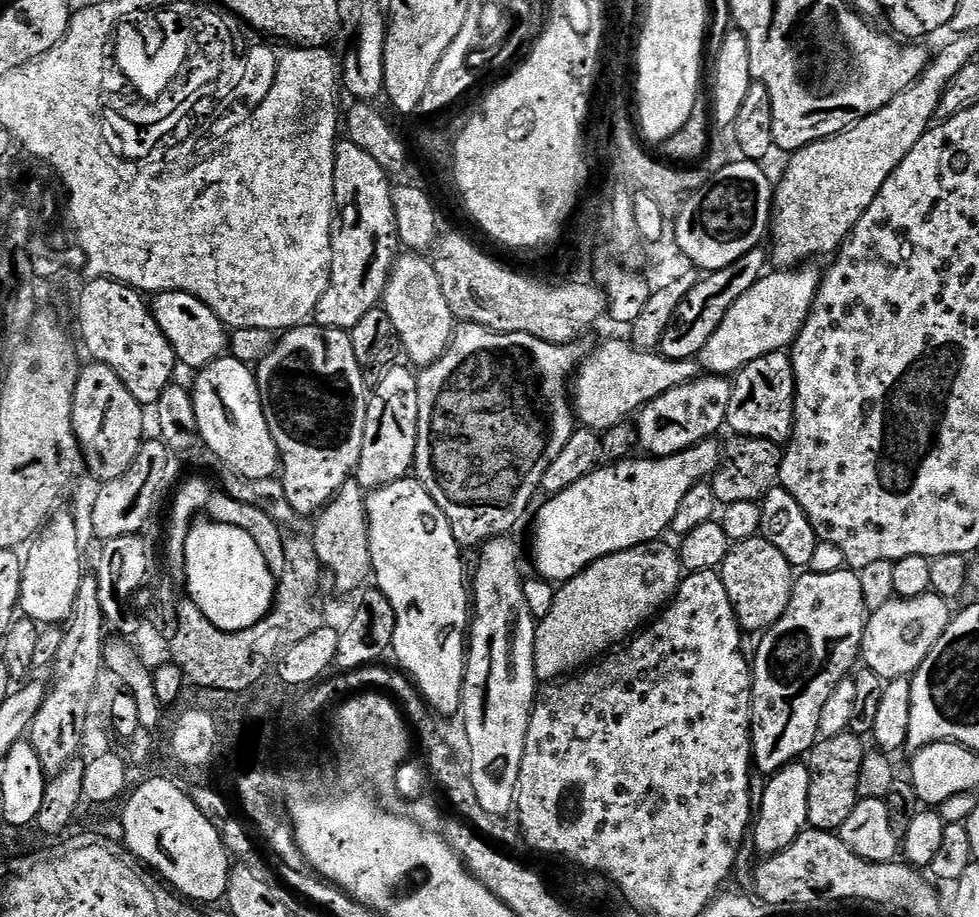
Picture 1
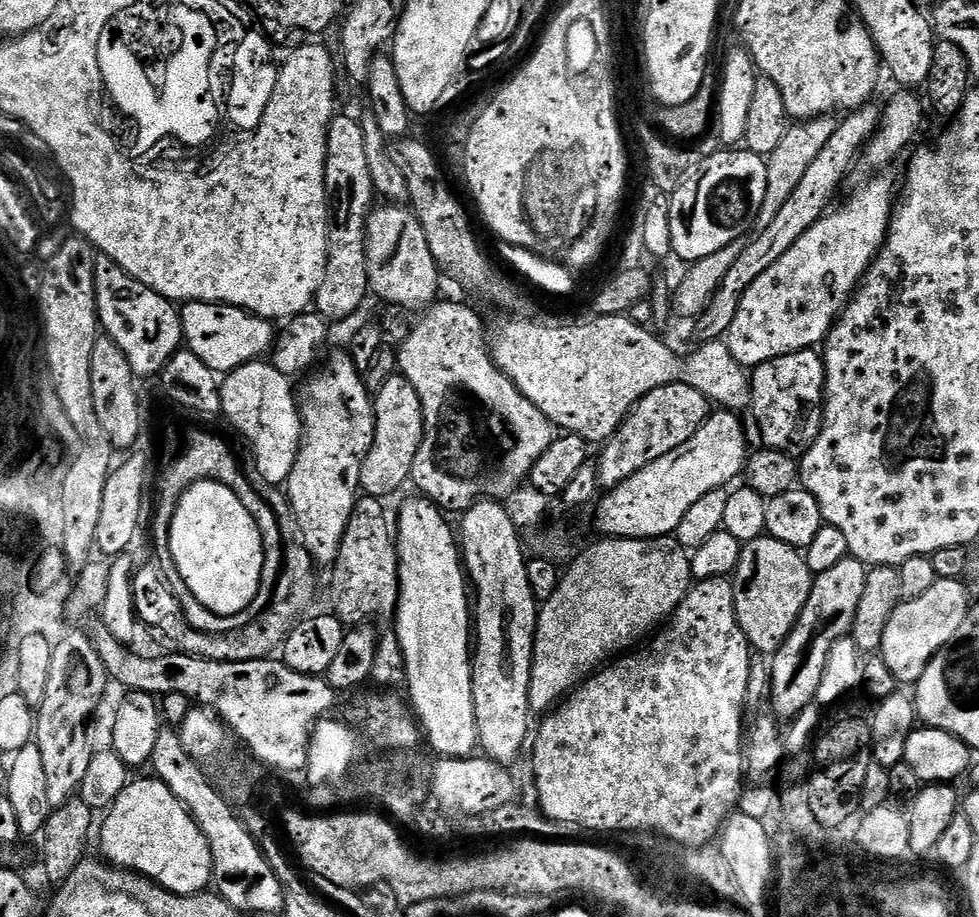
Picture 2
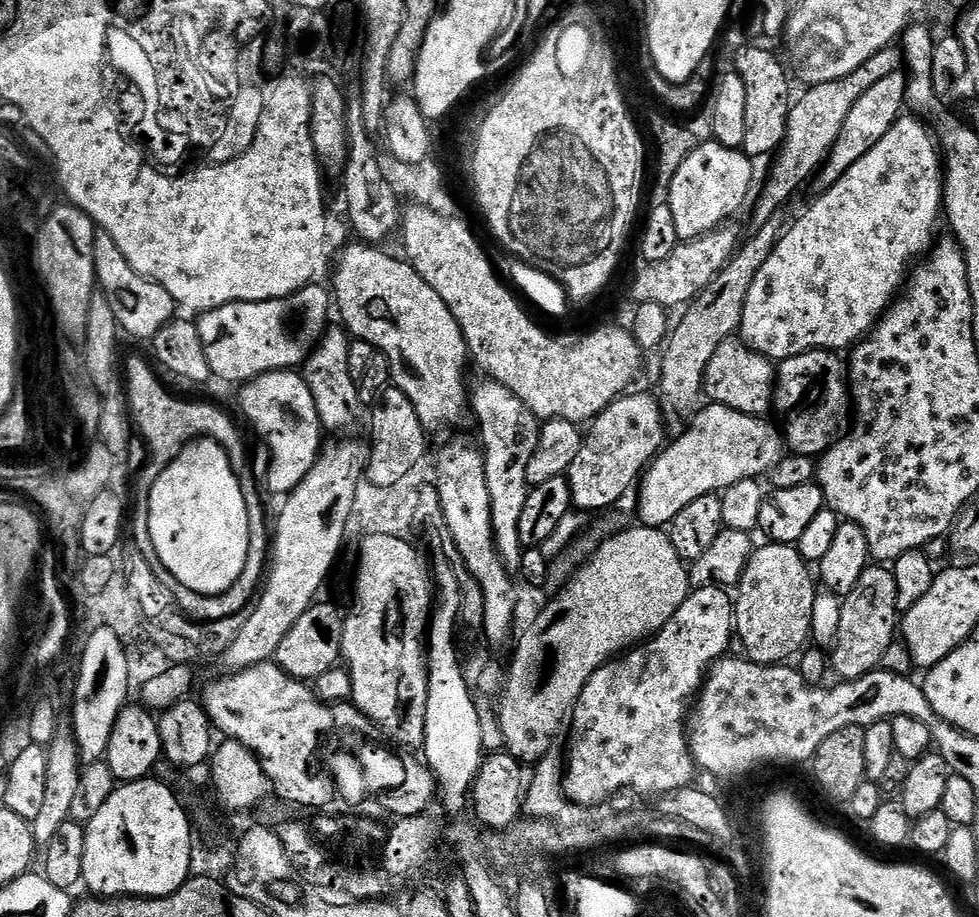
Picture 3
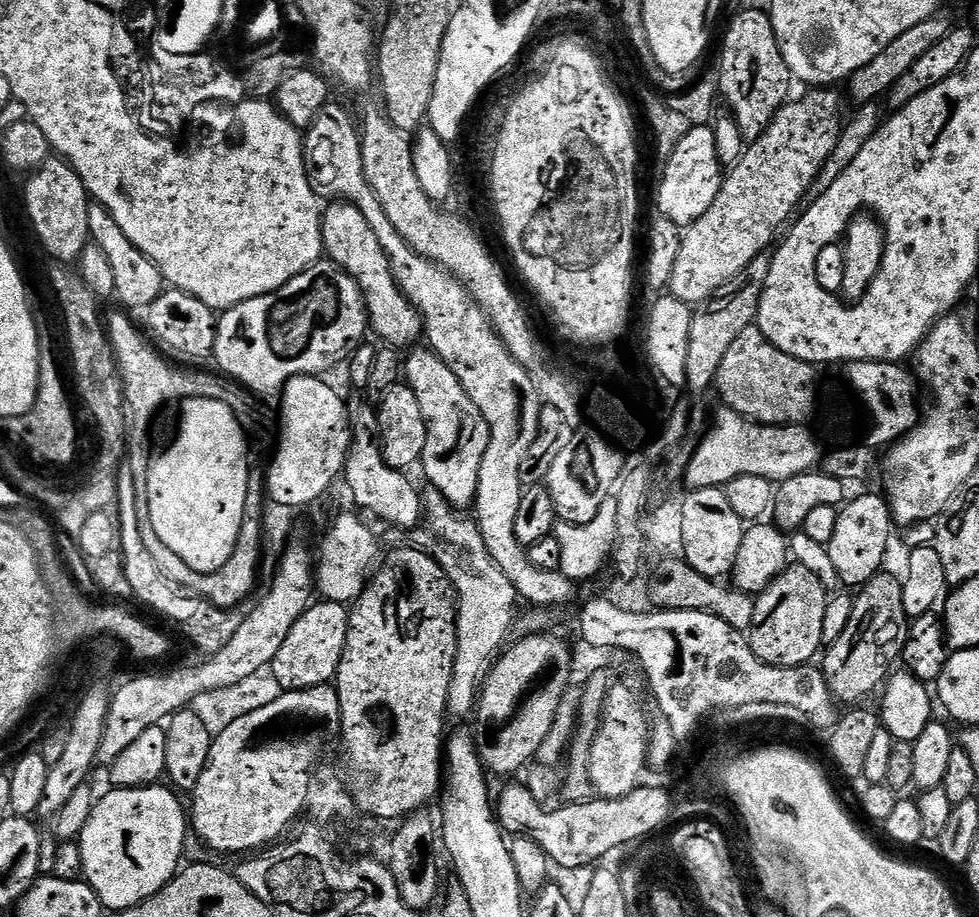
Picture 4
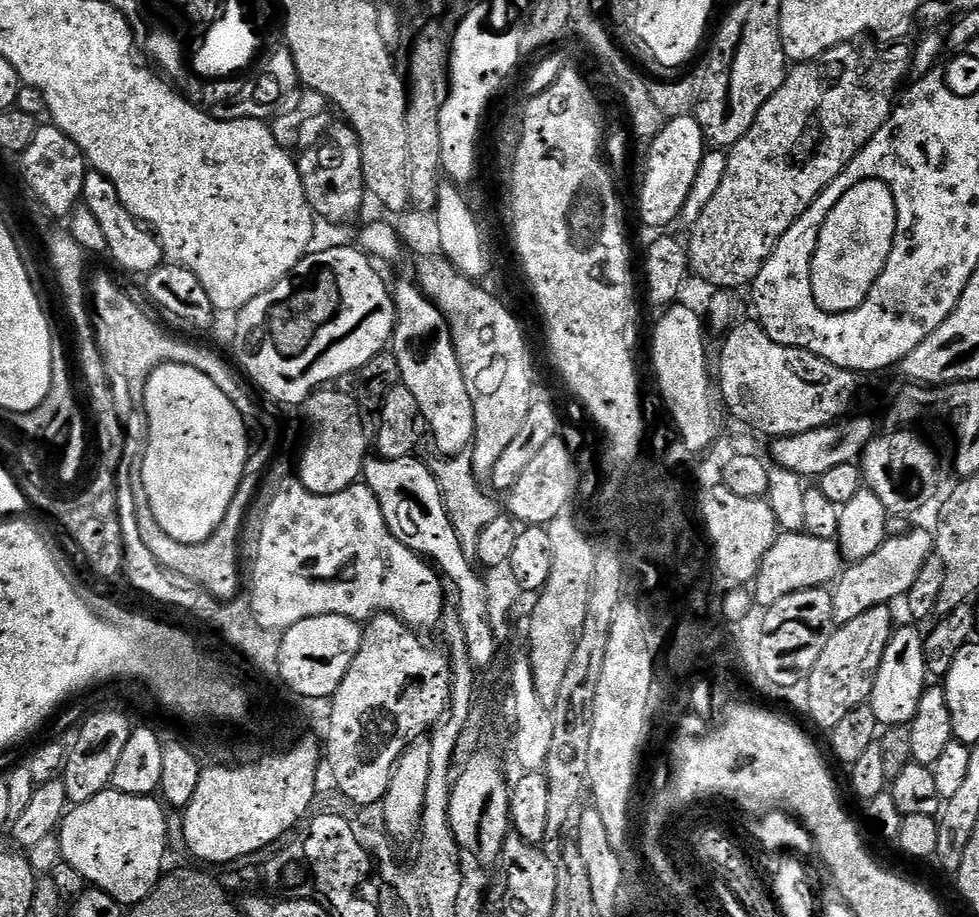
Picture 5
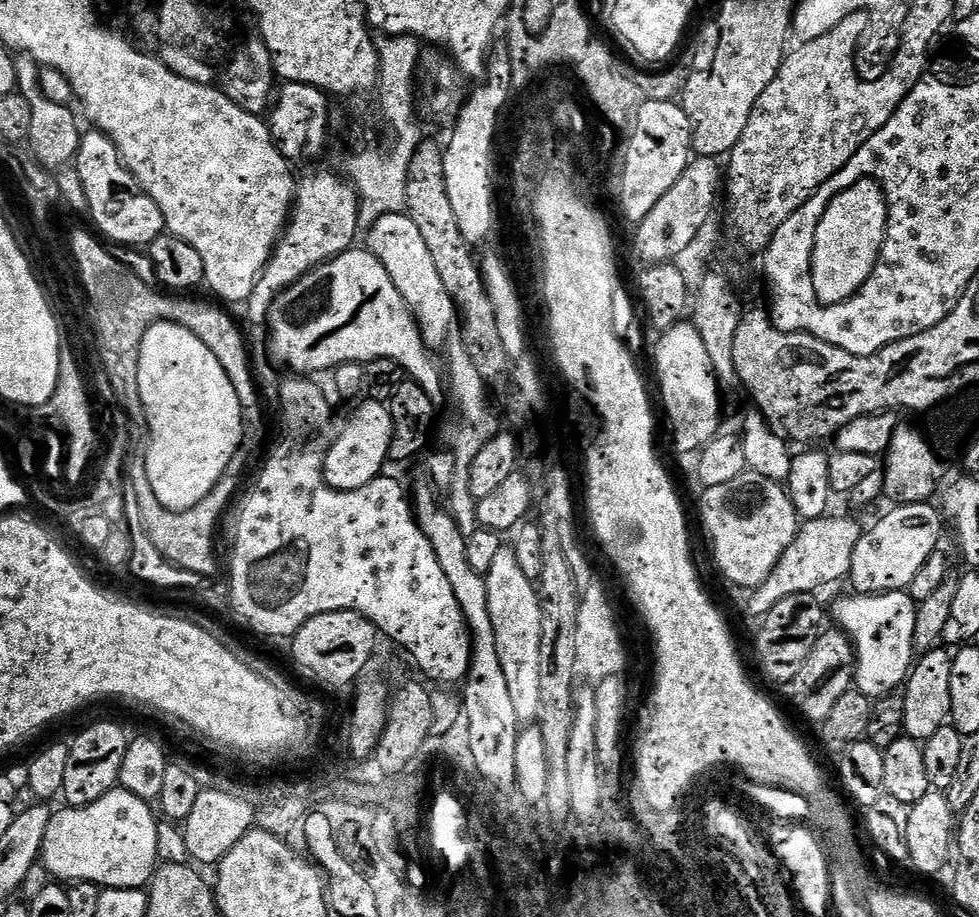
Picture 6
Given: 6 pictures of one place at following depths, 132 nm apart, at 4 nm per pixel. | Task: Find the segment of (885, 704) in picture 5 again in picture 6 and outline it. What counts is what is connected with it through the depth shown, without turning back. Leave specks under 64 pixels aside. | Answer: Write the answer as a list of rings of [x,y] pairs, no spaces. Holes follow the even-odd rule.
[[[907,591],[886,592],[883,596],[862,596],[852,594],[849,600],[840,604],[840,609],[834,612],[835,619],[840,619],[839,627],[850,637],[856,649],[855,687],[864,696],[873,698],[888,698],[893,695],[896,687],[908,680],[914,668],[916,650],[916,610],[918,604]]]

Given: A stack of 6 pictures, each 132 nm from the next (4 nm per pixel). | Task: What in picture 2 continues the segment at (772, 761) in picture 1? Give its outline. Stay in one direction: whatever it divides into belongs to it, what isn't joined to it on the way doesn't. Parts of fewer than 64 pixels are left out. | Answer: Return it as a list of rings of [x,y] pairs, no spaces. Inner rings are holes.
[[[850,554],[830,570],[815,573],[801,616],[797,618],[783,646],[770,660],[772,706],[775,709],[772,710],[781,721],[791,722],[807,704],[813,703],[831,647],[852,631],[854,614],[858,614],[858,602],[862,602],[862,590],[866,590],[867,577],[866,565]]]

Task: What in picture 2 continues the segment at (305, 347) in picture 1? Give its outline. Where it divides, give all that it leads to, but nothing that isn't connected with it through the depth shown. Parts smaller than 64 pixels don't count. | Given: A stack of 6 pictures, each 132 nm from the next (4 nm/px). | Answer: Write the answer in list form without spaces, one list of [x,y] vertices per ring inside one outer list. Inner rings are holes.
[[[340,350],[334,353],[329,358],[324,372],[319,372],[309,375],[303,381],[305,384],[301,388],[299,385],[294,392],[296,409],[300,412],[300,425],[304,428],[304,435],[300,453],[294,462],[294,470],[286,485],[286,495],[292,512],[297,518],[298,530],[306,550],[309,551],[317,565],[331,566],[338,558],[338,550],[346,534],[346,526],[350,522],[352,511],[356,509],[360,492],[360,475],[364,459],[372,445],[376,417],[373,401],[364,384],[364,376],[354,366],[347,351]]]

